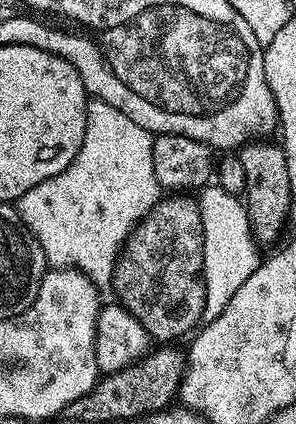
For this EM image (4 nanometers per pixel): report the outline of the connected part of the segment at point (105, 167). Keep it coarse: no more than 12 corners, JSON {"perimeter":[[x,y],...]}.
{"perimeter":[[100,100],[20,199],[46,263],[112,271],[158,202],[154,135]]}

